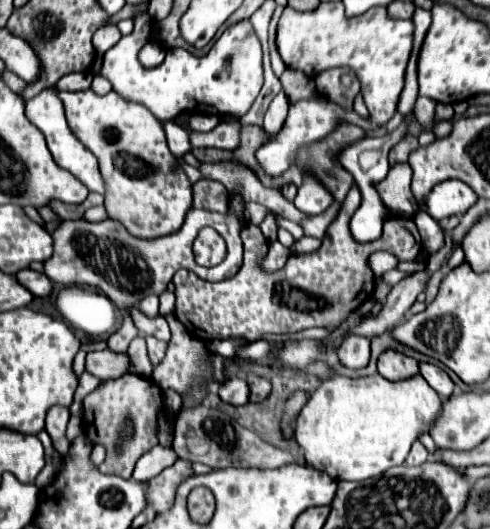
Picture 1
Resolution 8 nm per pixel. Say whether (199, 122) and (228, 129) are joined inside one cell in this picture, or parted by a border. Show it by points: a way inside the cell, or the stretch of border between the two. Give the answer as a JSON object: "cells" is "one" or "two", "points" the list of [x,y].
{"cells":"two","points":[[190,131],[195,133],[209,132],[210,130],[213,130],[214,128],[216,128],[216,126],[218,126],[218,124],[221,122],[221,117]]}

